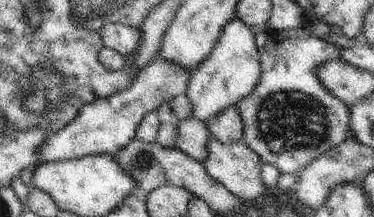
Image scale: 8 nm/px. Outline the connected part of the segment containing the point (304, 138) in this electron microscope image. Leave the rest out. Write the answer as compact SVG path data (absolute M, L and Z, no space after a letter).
M305 25L286 31L269 30L267 44L260 50L260 81L249 96L235 105L244 122L241 140L260 156L262 163L275 165L280 173L292 173L304 169L312 160L339 146L351 136L351 108L335 98L316 74L316 70L327 61L340 59L339 49L341 48L315 37Z

